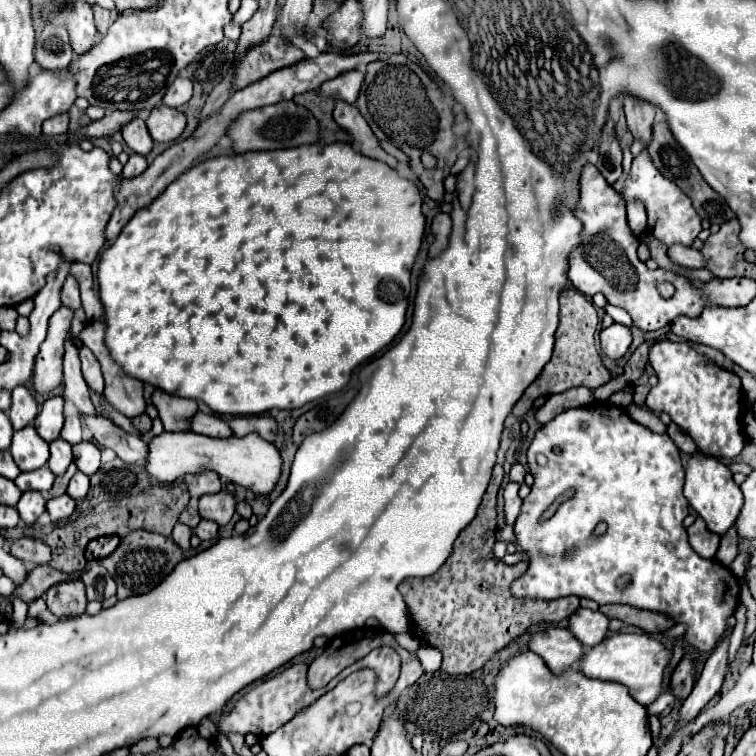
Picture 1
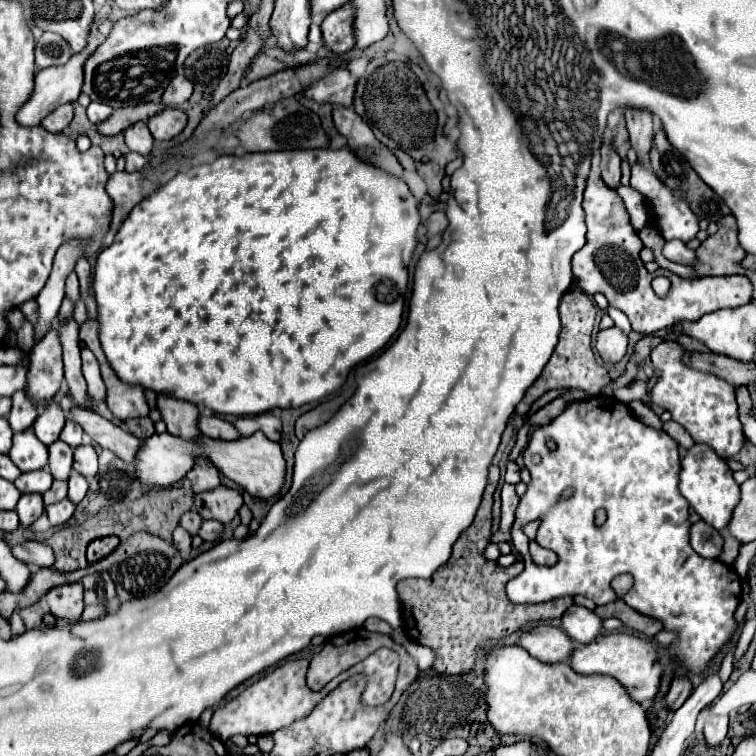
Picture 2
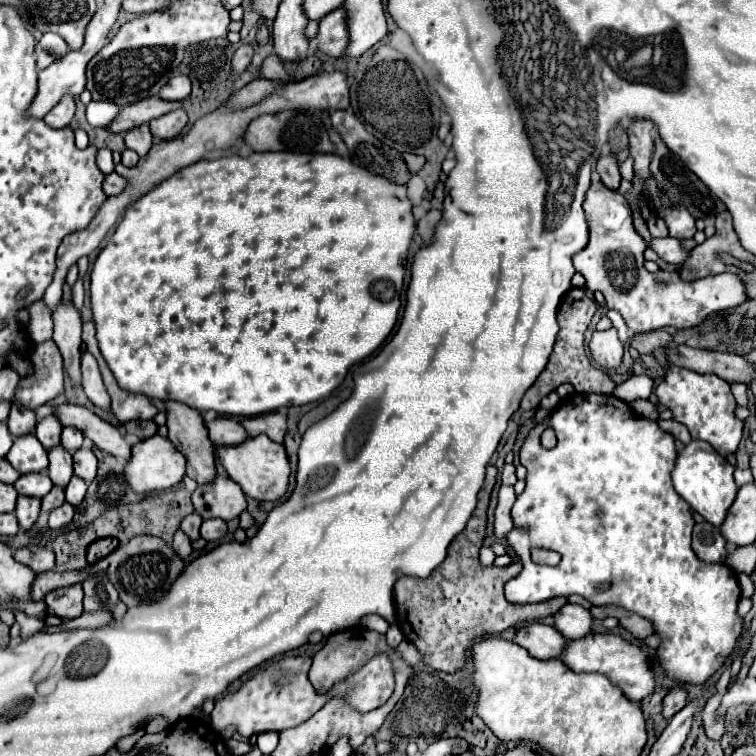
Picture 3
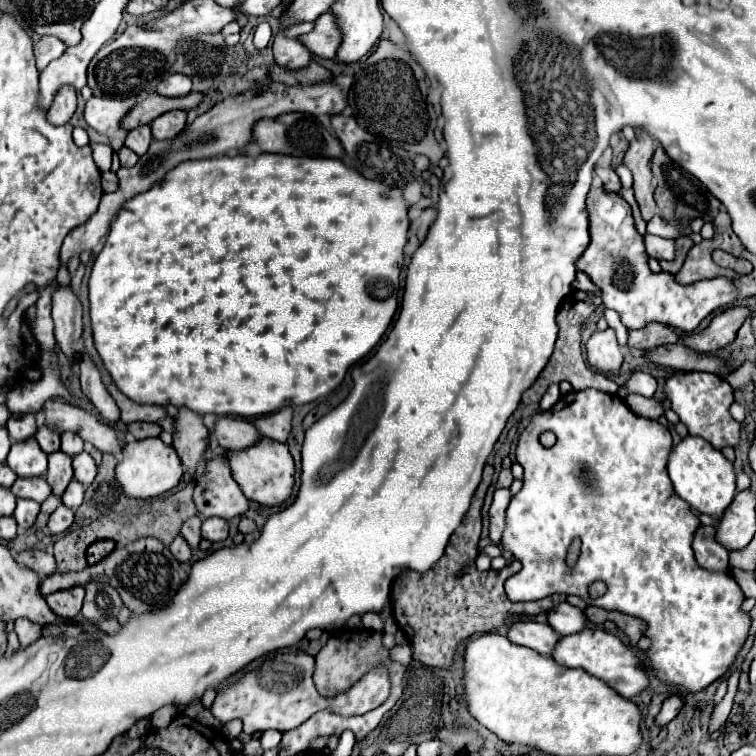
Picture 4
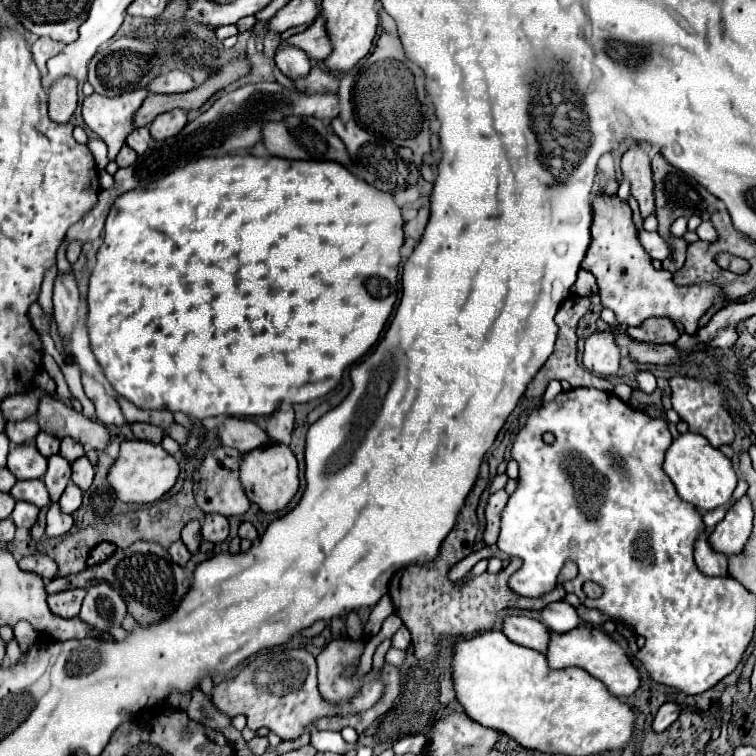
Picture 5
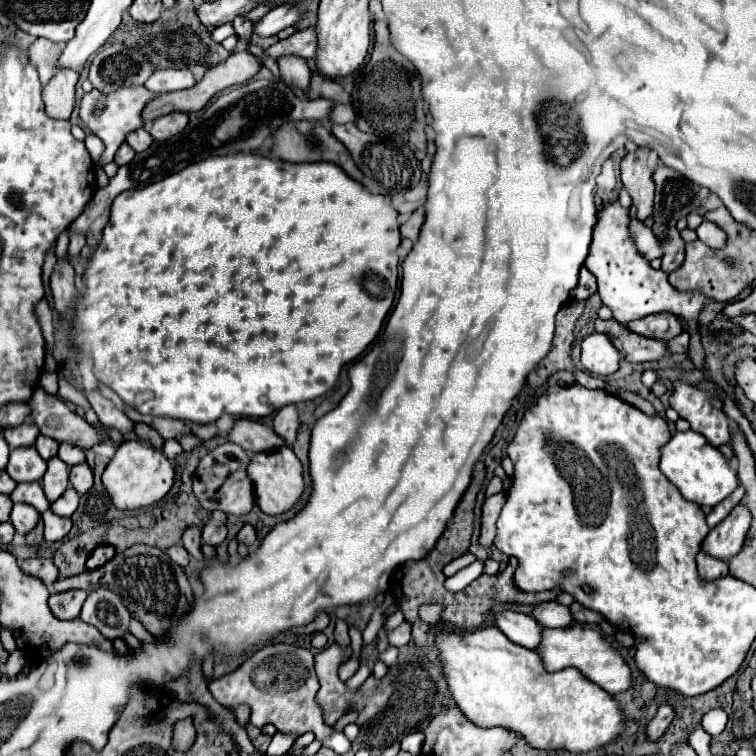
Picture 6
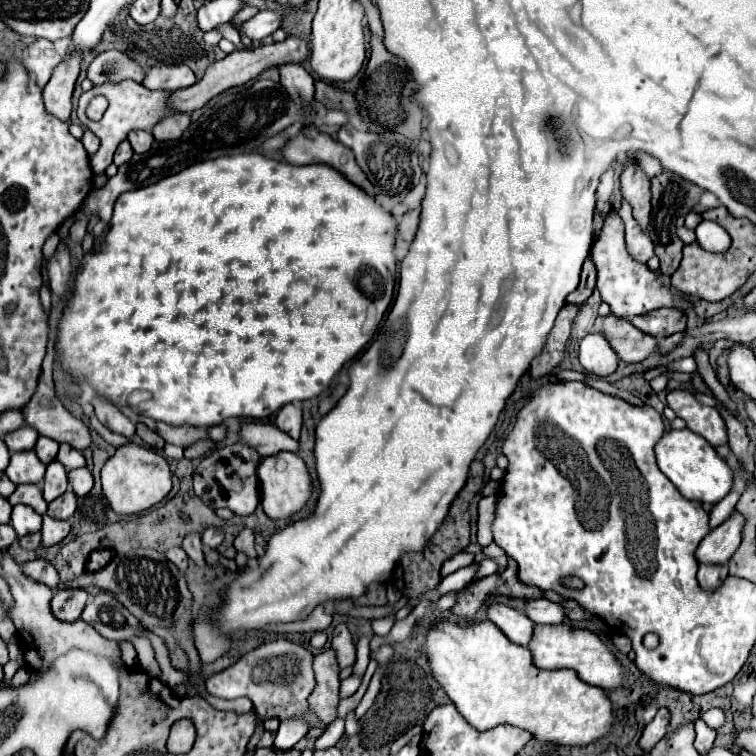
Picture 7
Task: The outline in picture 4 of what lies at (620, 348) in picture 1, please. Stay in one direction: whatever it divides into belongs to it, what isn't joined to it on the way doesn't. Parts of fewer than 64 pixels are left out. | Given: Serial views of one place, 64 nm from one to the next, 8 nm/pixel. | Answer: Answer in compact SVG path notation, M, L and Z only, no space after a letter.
M612 328L604 332L596 330L586 342L586 352L590 366L594 366L598 372L616 372L622 366L622 350L616 342L616 334Z

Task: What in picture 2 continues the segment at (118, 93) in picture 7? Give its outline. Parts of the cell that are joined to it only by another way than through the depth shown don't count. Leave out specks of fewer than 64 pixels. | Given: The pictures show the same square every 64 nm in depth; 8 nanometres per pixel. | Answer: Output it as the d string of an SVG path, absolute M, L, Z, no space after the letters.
M90 102L90 106L88 106L88 118L90 118L90 122L92 122L92 124L106 120L110 114L112 114L112 108L110 108L108 104Z

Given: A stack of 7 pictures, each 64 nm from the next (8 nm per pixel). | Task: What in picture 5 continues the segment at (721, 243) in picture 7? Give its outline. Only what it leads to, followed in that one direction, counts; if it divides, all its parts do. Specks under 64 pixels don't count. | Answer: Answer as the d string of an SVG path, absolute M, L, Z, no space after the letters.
M702 222L696 230L696 234L700 236L700 240L706 240L706 242L714 242L716 240L716 230L712 226L712 222Z

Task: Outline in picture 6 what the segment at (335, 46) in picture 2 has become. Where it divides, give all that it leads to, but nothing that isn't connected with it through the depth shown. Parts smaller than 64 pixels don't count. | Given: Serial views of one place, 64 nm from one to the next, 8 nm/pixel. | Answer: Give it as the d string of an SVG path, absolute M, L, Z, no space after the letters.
M306 28L306 30L298 30L296 34L292 34L290 38L286 40L280 40L278 44L270 46L266 50L268 56L272 56L274 60L280 58L280 56L286 56L286 54L296 54L296 56L302 56L306 60L310 58L316 58L318 54L318 40L316 40L316 28Z

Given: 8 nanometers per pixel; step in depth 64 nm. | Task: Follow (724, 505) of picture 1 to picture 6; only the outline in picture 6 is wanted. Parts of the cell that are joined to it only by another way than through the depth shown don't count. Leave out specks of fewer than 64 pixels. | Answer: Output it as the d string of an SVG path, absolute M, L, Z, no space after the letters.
M692 430L688 432L676 432L666 446L662 446L662 460L660 460L660 470L666 474L666 478L680 490L680 494L696 502L698 506L708 506L714 508L720 504L724 498L728 498L736 486L738 478L736 472L730 468L728 460L724 454L708 444L708 440Z

